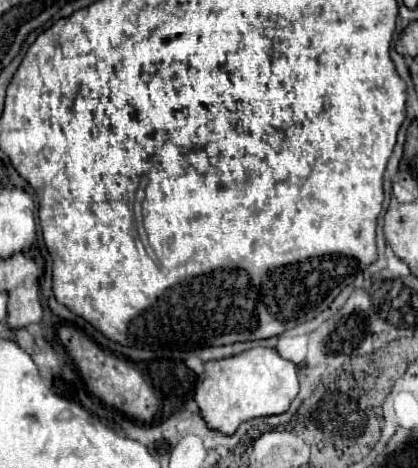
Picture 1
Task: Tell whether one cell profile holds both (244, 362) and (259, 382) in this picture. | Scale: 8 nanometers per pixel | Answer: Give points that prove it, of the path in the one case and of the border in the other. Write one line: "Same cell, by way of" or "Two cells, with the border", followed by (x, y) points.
Same cell, by way of (247, 375)

